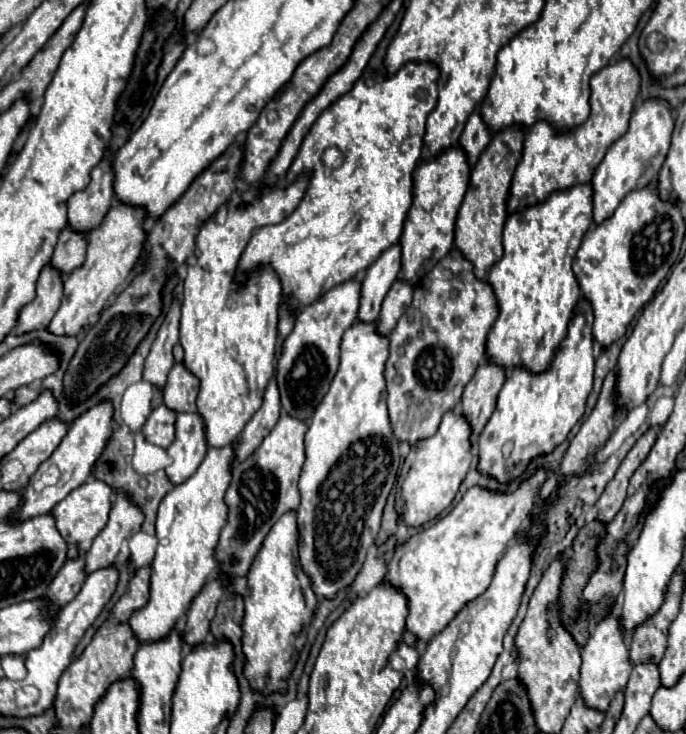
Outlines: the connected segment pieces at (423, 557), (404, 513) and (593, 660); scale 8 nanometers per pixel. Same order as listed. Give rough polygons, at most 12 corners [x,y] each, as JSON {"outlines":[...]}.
{"outlines":[[[550,474],[474,486],[394,552],[420,642],[490,586]],[[448,410],[418,440],[396,512],[408,526],[452,504],[472,464],[468,420]],[[610,614],[582,648],[578,690],[606,712],[632,664]]]}

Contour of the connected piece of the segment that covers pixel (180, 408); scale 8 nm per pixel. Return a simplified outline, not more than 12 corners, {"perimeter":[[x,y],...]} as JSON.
{"perimeter":[[176,362],[164,386],[164,404],[196,412],[200,380]]}

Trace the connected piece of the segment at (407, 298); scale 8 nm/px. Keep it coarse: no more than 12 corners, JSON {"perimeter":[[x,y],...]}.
{"perimeter":[[396,280],[382,302],[378,332],[390,334],[414,288]]}

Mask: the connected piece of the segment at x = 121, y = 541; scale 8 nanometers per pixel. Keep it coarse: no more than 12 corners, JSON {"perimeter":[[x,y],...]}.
{"perimeter":[[116,492],[108,524],[86,552],[90,574],[130,558],[144,512]]}

